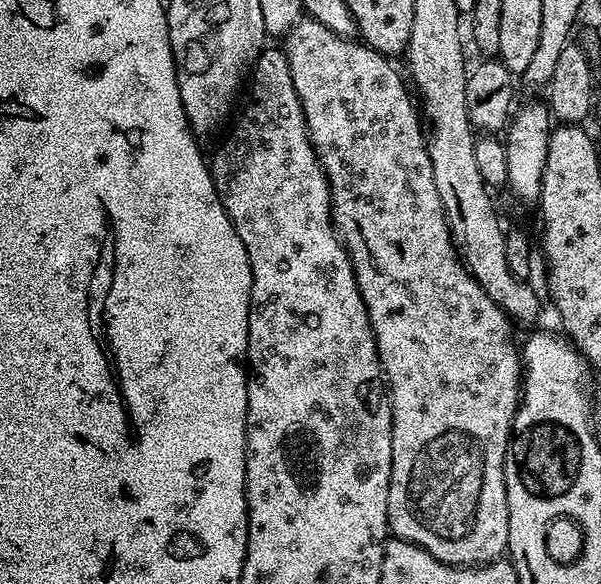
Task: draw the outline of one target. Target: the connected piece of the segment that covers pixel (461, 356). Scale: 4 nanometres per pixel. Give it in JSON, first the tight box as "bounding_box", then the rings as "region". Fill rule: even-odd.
{"bounding_box":[281,17,525,567],"region":[[[312,17],[300,18],[299,22],[291,26],[291,30],[282,40],[281,49],[287,55],[289,73],[293,77],[293,89],[305,113],[307,135],[315,146],[315,155],[319,159],[319,164],[323,166],[327,183],[331,187],[331,221],[335,224],[335,232],[343,242],[343,248],[347,250],[347,256],[353,265],[355,280],[365,301],[365,309],[369,313],[375,344],[379,350],[379,360],[383,366],[385,382],[391,397],[393,461],[387,502],[387,526],[390,534],[394,538],[416,543],[433,557],[437,557],[437,561],[454,567],[473,567],[493,563],[506,552],[509,541],[509,505],[503,466],[507,456],[507,443],[511,439],[515,410],[519,408],[521,376],[525,370],[521,362],[520,348],[511,340],[513,320],[507,312],[496,305],[493,297],[485,293],[485,289],[481,289],[481,285],[472,277],[471,272],[463,266],[463,260],[455,249],[455,240],[451,238],[451,228],[447,226],[441,197],[433,181],[433,165],[429,161],[427,152],[425,127],[421,122],[416,100],[413,97],[411,100],[407,93],[408,84],[405,79],[403,84],[402,77],[395,72],[395,67],[391,64],[394,62],[362,41],[339,36],[321,21]]]}

